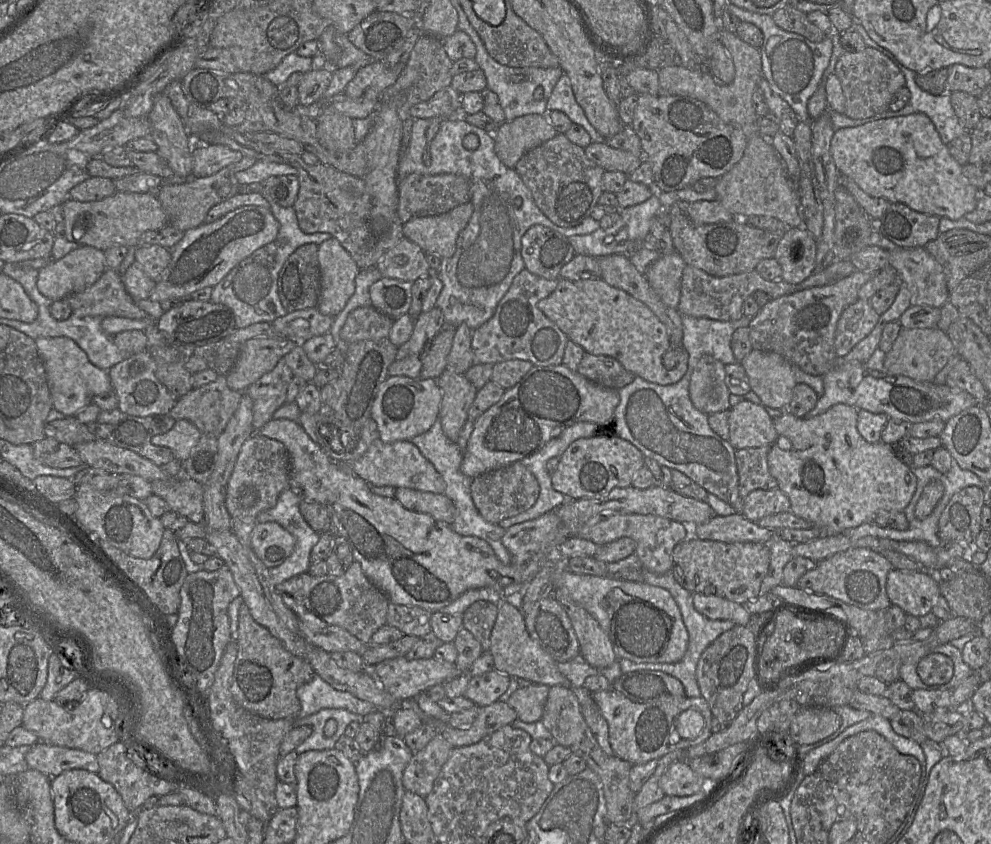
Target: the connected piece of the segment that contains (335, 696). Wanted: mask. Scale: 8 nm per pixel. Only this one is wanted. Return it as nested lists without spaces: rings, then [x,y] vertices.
[[[319,676],[300,686],[296,691],[301,705],[297,718],[305,718],[322,709],[344,709],[361,717],[380,711],[373,704],[362,701],[352,694],[338,691]]]

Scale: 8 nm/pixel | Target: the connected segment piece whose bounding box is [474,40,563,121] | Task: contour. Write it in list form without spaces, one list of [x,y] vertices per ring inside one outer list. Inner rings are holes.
[[[479,40],[476,46],[475,61],[479,68],[484,72],[487,88],[493,91],[499,99],[499,105],[502,107],[506,121],[527,114],[547,115],[547,101],[563,74],[561,67],[558,68],[538,68],[538,67],[508,67],[495,61],[487,52],[482,40]],[[523,75],[521,82],[511,82],[510,76]]]

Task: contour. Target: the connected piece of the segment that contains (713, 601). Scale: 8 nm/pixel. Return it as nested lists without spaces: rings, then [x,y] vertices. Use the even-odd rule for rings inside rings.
[[[692,593],[694,608],[712,620],[730,620],[736,625],[748,626],[750,612],[744,605],[715,595]]]

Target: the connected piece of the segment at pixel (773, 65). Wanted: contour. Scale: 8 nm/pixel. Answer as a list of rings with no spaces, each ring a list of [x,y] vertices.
[[[731,3],[726,4],[725,8],[733,13],[739,21],[752,23],[761,30],[763,34],[763,43],[759,51],[762,62],[762,76],[768,81],[772,90],[789,104],[793,112],[797,115],[798,122],[811,121],[807,104],[818,89],[823,74],[830,63],[833,51],[831,38],[826,37],[821,42],[812,42],[802,35],[781,29],[776,25],[771,15],[754,13]]]

